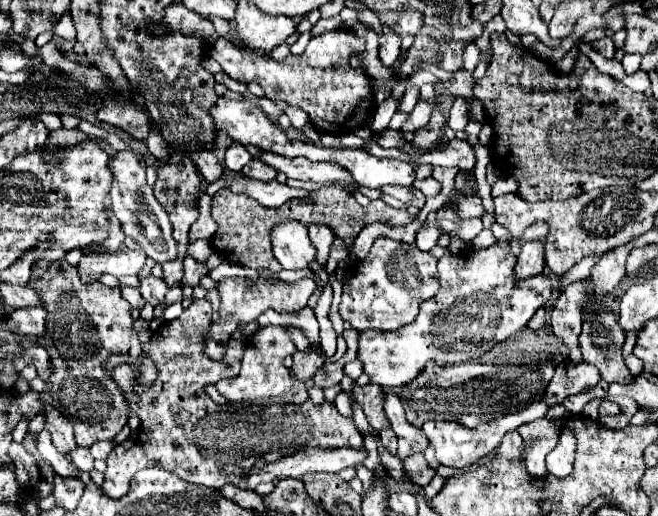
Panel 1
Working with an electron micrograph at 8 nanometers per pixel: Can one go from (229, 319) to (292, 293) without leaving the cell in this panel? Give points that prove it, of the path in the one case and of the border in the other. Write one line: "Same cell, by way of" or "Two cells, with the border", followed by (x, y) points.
Same cell, by way of (254, 307), (290, 302)

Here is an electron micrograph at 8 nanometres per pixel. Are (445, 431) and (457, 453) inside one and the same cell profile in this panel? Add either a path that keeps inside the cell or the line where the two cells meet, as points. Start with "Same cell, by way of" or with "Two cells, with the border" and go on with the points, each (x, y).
Same cell, by way of (455, 452)

